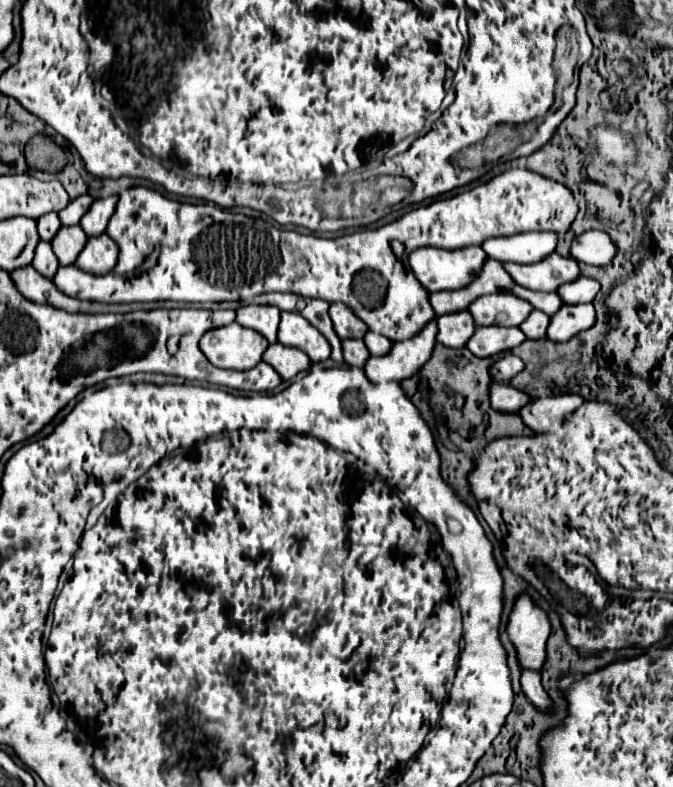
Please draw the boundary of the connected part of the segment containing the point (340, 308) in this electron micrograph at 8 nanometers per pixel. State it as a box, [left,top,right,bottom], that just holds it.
[329,303,367,339]

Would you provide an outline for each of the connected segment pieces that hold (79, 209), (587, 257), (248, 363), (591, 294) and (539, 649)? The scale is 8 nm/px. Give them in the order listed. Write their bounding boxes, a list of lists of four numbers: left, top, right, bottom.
[[59,195,93,225],[571,231,617,265],[199,323,269,371],[557,277,601,305],[507,593,551,669]]

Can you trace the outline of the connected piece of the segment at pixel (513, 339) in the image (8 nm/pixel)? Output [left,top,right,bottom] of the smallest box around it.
[467,327,527,357]

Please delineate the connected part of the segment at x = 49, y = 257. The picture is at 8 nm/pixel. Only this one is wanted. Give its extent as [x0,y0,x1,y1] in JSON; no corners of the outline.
[31,241,59,279]

